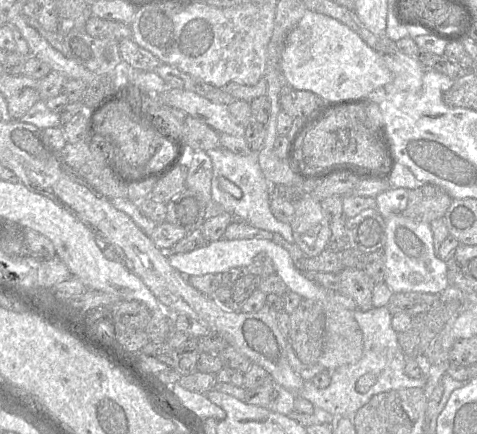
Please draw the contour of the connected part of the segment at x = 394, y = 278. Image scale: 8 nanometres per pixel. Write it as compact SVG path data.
M402 214L384 219L386 224L384 283L393 293L440 295L449 286L448 270L445 261L435 255L430 224L413 221Z

